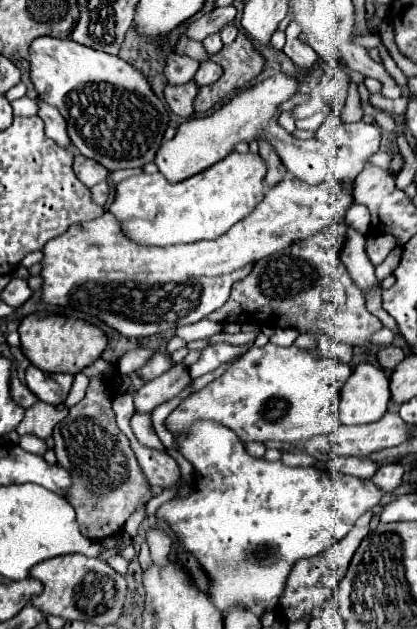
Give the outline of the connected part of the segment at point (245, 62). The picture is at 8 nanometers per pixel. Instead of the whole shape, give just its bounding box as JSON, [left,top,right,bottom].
[194,31,266,113]

